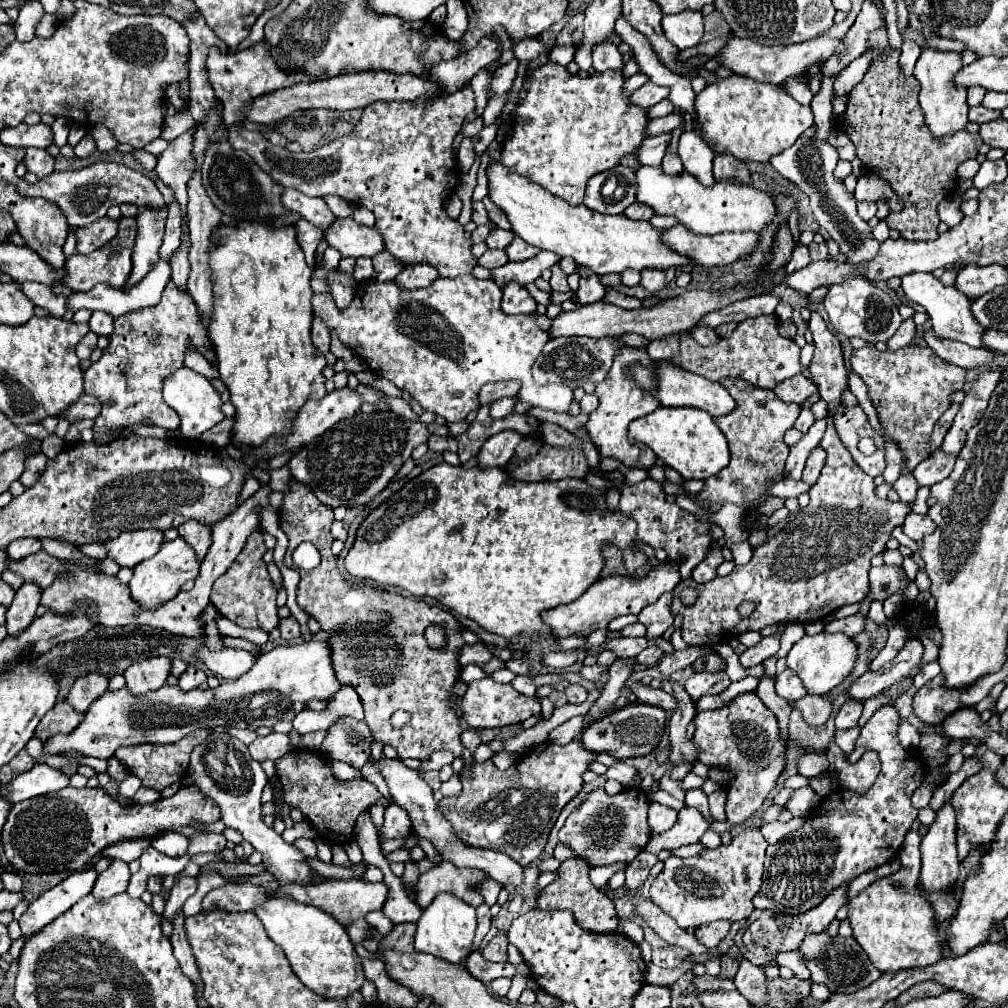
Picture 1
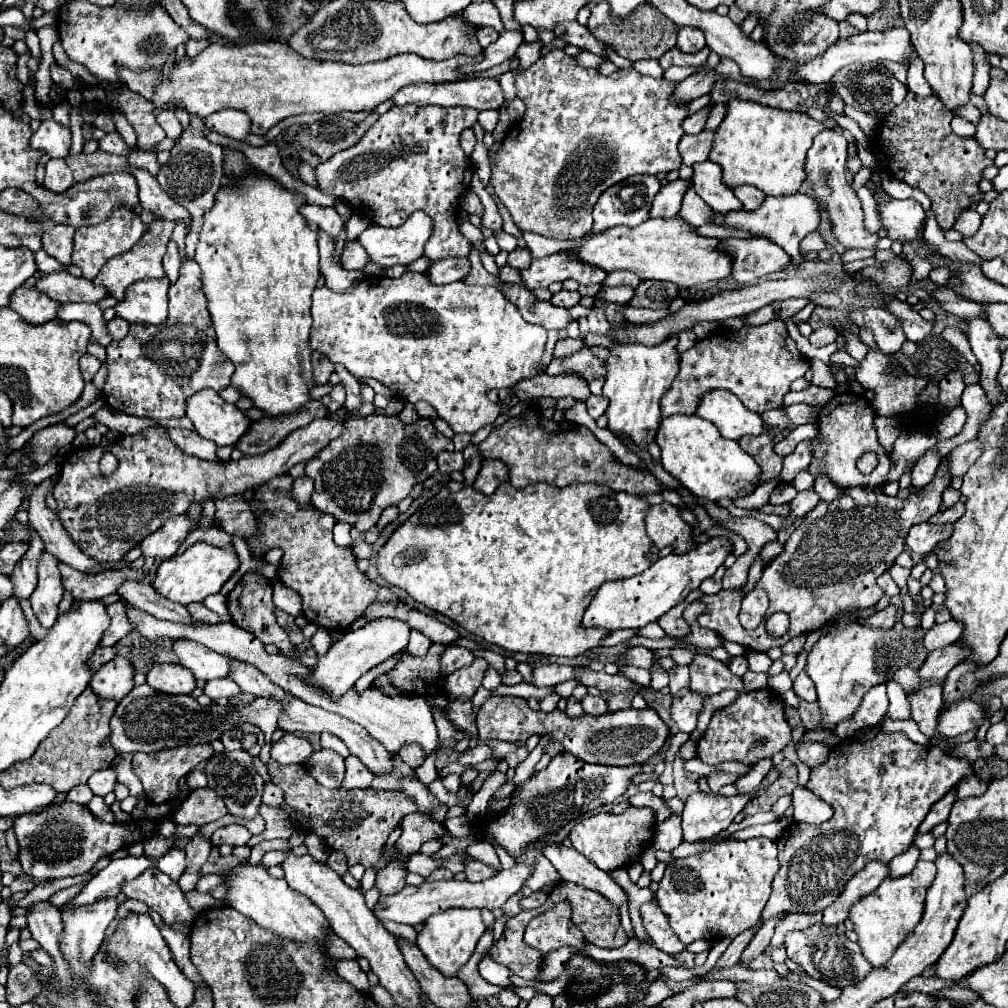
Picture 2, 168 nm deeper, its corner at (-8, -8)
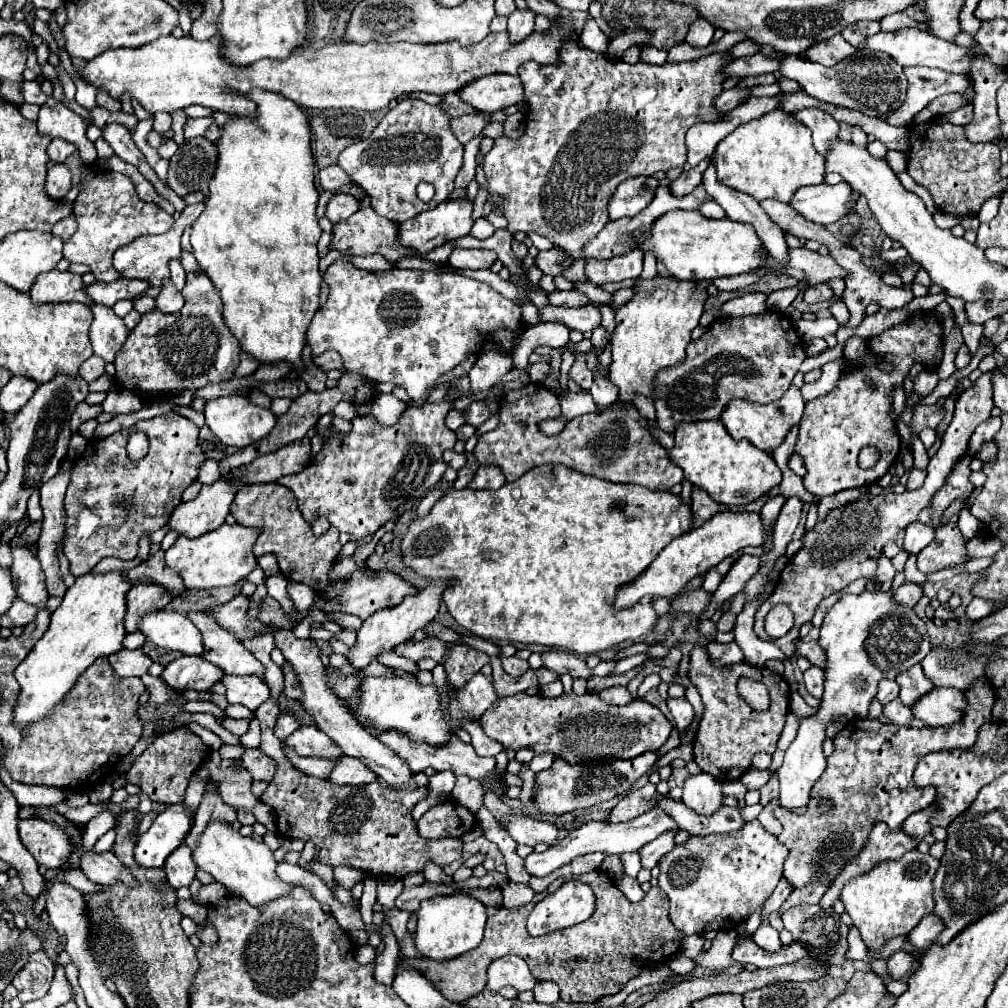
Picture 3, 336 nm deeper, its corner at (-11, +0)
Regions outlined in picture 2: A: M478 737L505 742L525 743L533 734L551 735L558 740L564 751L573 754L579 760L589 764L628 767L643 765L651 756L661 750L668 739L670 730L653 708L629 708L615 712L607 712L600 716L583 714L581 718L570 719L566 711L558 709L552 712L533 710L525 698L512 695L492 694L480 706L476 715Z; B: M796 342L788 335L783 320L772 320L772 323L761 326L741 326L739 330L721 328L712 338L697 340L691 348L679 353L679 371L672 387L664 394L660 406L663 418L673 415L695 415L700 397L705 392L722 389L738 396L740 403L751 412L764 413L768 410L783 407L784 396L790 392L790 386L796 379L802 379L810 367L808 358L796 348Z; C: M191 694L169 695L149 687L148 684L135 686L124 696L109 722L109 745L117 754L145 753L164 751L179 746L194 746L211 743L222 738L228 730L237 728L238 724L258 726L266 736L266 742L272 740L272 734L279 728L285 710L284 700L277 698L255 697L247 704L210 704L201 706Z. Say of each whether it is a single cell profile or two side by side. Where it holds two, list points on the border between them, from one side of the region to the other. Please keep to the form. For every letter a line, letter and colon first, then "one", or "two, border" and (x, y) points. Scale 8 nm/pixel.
A: one
B: one
C: one

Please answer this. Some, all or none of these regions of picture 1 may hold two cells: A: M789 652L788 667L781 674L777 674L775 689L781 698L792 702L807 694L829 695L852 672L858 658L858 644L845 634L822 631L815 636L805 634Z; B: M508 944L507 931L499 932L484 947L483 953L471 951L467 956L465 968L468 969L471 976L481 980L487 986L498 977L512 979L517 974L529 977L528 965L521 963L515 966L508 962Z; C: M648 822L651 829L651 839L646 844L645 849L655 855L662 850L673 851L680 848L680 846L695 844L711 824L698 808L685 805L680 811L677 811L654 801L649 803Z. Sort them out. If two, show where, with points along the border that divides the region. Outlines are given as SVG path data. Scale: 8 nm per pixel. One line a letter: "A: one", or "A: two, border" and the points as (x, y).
A: two, border (787, 668), (789, 667), (799, 677), (807, 693)
B: two, border (483, 953), (490, 961), (507, 962)
C: two, border (678, 811), (676, 821), (666, 831), (651, 833)

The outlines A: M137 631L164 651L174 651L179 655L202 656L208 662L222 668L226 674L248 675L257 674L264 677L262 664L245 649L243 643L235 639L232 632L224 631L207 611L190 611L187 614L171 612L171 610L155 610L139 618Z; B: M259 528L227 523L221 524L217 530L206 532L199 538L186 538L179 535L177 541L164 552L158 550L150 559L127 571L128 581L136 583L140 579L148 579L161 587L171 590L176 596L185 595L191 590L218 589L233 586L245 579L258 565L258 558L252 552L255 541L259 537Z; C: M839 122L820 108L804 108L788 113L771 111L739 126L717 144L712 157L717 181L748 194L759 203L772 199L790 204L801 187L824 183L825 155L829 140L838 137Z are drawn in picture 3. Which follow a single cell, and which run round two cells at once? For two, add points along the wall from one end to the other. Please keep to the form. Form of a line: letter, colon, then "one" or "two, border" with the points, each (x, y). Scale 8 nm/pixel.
A: two, border (186, 614), (202, 636), (202, 655)
B: two, border (165, 552), (165, 561), (179, 574), (188, 590)
C: two, border (792, 113), (811, 132), (814, 147), (824, 155)

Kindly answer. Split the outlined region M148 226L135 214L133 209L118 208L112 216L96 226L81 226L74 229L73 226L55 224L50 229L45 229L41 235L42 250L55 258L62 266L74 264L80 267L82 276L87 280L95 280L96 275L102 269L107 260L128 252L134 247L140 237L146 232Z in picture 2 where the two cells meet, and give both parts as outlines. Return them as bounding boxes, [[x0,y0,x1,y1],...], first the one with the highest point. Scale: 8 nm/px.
[[71,209,147,280],[41,224,73,266]]

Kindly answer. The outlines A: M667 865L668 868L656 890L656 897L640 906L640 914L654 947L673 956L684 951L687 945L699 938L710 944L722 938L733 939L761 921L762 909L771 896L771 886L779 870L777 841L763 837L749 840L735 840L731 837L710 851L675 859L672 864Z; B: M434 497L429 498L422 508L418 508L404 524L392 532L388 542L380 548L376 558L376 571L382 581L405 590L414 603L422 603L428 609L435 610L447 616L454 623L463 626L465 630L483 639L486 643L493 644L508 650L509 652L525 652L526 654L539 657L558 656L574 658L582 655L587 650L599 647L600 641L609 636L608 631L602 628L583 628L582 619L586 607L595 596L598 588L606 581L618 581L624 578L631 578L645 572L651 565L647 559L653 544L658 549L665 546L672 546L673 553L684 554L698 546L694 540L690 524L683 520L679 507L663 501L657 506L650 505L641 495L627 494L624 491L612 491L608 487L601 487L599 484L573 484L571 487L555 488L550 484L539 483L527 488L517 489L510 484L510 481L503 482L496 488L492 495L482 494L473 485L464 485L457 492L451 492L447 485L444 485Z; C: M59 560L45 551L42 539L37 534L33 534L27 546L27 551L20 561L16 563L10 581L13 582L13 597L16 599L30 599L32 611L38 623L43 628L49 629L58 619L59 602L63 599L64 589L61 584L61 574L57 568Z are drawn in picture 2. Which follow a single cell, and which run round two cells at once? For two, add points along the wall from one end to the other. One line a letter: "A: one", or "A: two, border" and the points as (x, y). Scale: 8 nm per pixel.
A: two, border (655, 898), (659, 908), (667, 917), (671, 929), (686, 945)
B: two, border (650, 505), (644, 511), (644, 528), (645, 533), (653, 543)
C: two, border (45, 551), (40, 556), (36, 572), (36, 585), (29, 596), (30, 598)

